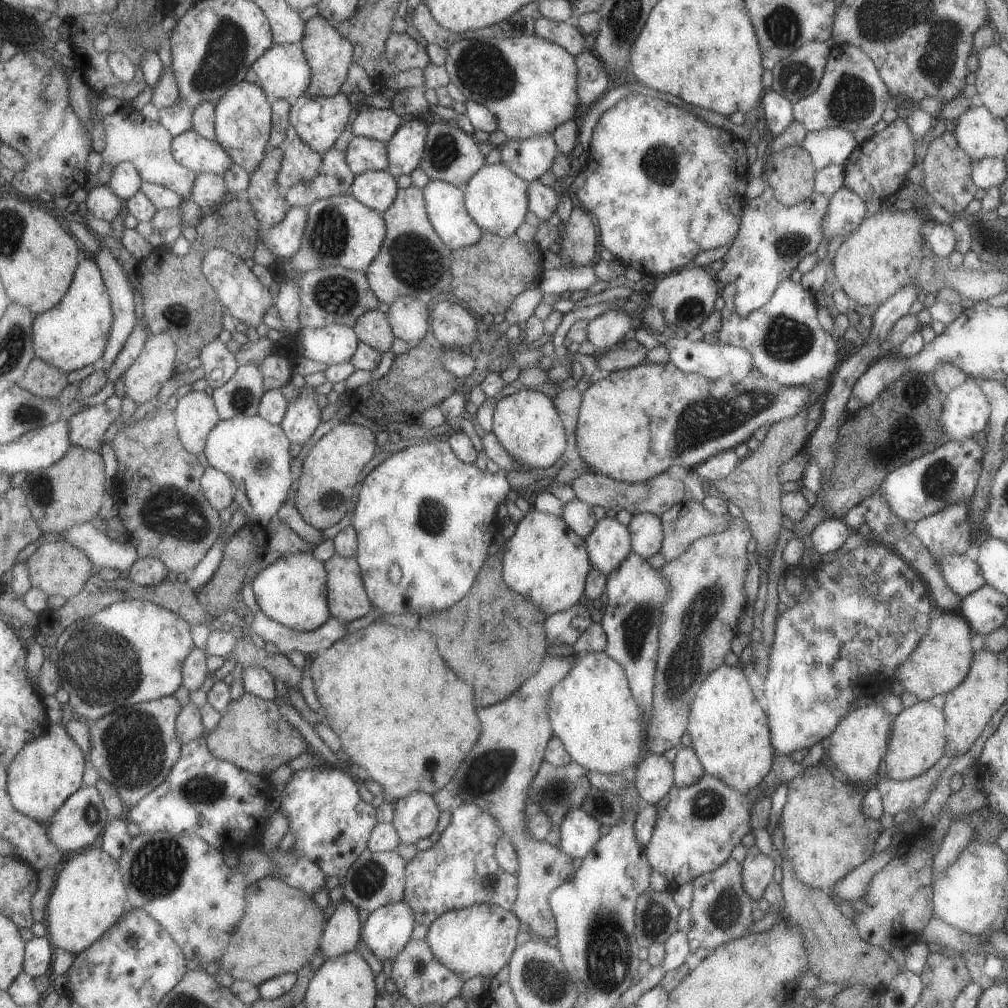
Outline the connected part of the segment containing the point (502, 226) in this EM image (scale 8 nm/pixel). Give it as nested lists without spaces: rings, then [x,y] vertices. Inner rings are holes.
[[[503,163],[484,164],[468,180],[463,190],[464,207],[472,221],[482,230],[500,237],[511,236],[528,210],[527,183]]]

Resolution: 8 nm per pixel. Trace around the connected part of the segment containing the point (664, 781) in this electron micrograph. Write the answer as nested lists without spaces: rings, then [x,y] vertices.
[[[648,753],[637,762],[634,785],[639,798],[654,805],[674,786],[673,764],[663,755]]]

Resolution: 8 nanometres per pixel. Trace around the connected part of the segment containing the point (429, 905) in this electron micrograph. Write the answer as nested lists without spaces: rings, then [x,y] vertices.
[[[461,803],[451,811],[452,819],[440,832],[439,839],[424,851],[416,854],[404,864],[403,902],[412,910],[414,924],[429,926],[435,918],[445,911],[457,910],[473,905],[495,905],[511,912],[517,894],[518,878],[516,873],[505,872],[495,860],[494,846],[503,836],[497,821],[486,810],[473,803]]]

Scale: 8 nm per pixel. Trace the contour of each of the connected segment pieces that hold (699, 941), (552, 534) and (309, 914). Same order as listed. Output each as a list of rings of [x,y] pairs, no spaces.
[[[729,857],[721,866],[695,877],[692,886],[692,901],[688,911],[691,915],[690,929],[686,932],[691,953],[697,948],[705,950],[744,937],[749,932],[755,903],[743,890],[741,882],[742,863]]]
[[[530,510],[516,524],[513,535],[506,540],[501,552],[502,579],[504,583],[515,593],[520,594],[527,601],[531,601],[543,615],[548,617],[570,609],[577,603],[581,594],[584,594],[584,584],[592,569],[589,555],[584,540],[577,536],[561,517],[538,511]]]
[[[264,877],[253,883],[249,890],[247,916],[233,933],[233,940],[222,958],[220,969],[231,973],[236,981],[251,981],[258,987],[285,973],[296,973],[319,948],[319,940],[327,923],[329,909],[321,909],[302,890],[289,886],[281,877]]]

